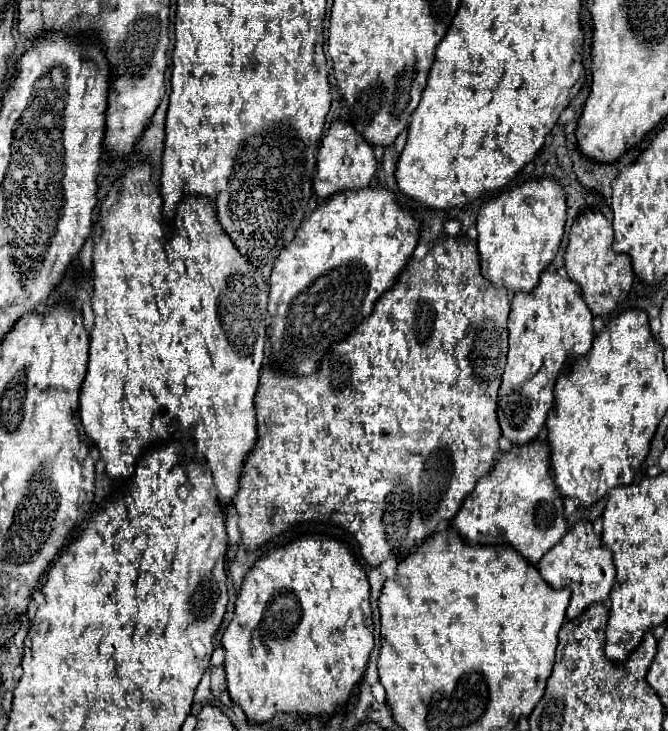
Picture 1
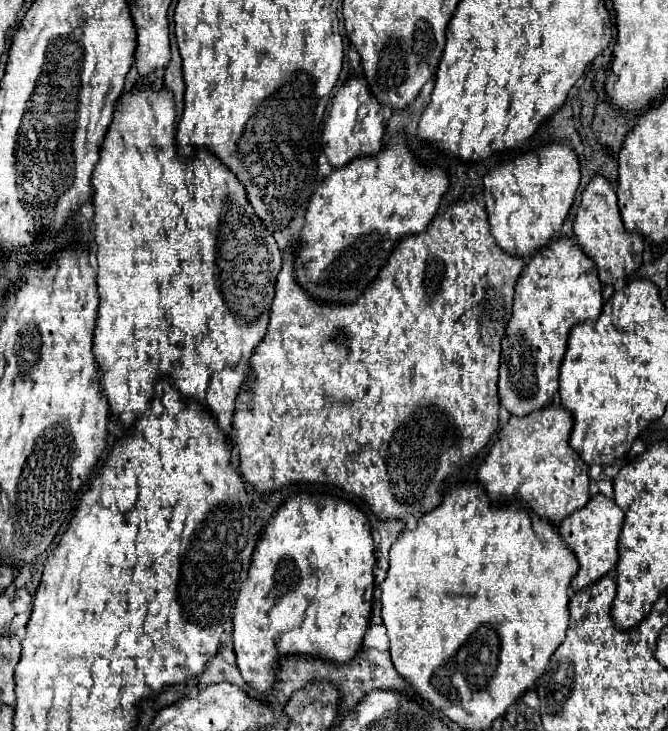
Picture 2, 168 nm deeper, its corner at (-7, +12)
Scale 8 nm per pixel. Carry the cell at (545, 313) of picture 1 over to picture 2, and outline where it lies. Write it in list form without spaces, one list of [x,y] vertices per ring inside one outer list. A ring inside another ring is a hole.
[[[554,240],[528,260],[516,282],[514,312],[502,340],[498,396],[512,416],[522,418],[552,404],[570,330],[582,322],[596,320],[602,304],[596,266],[572,240]]]

